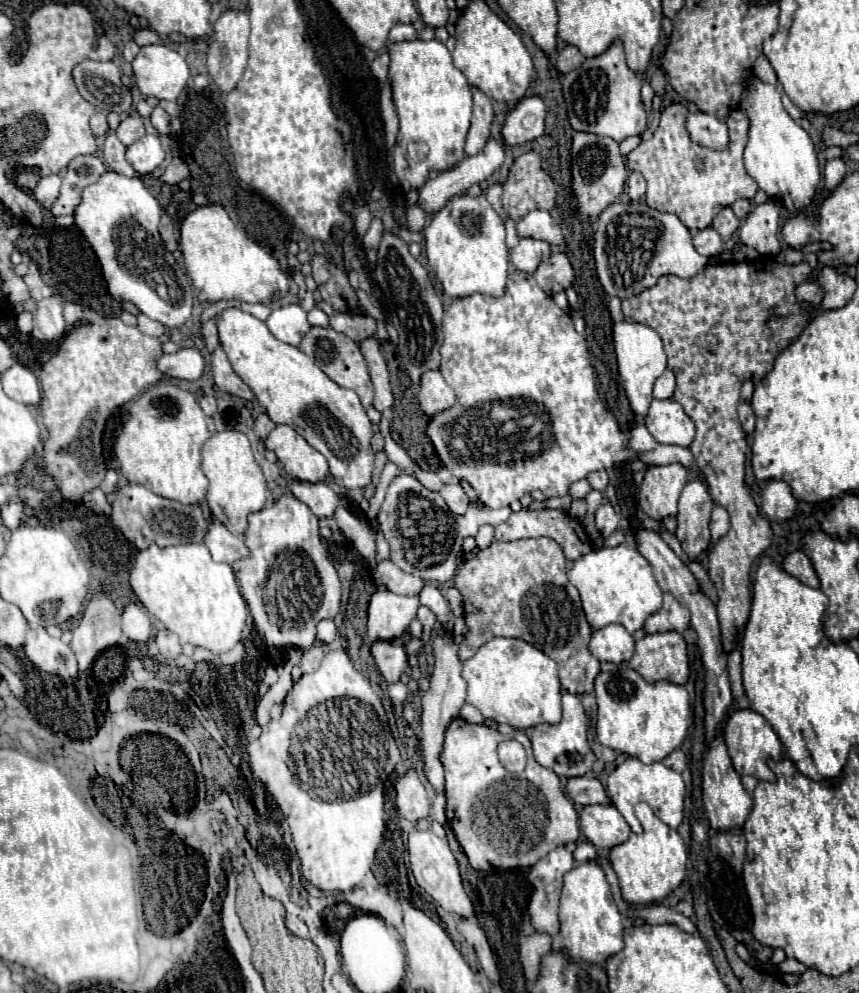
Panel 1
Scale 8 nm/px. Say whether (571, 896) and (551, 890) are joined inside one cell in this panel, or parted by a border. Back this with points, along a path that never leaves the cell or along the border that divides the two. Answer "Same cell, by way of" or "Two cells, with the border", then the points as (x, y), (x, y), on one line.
Two cells, with the border (552, 937), (555, 937), (560, 930), (558, 909), (564, 884), (564, 875), (569, 870), (572, 870), (576, 863)

